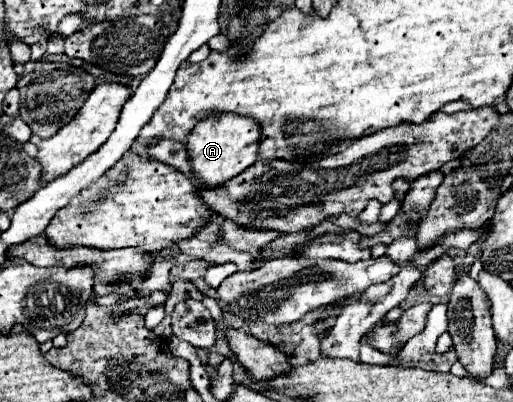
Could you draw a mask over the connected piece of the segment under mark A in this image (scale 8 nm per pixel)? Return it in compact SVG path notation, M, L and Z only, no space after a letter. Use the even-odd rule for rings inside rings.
M208 116L196 124L186 140L188 160L192 166L194 178L204 188L216 188L230 178L244 172L250 164L256 162L256 144L260 140L260 130L256 128L256 120L248 120L242 116Z

